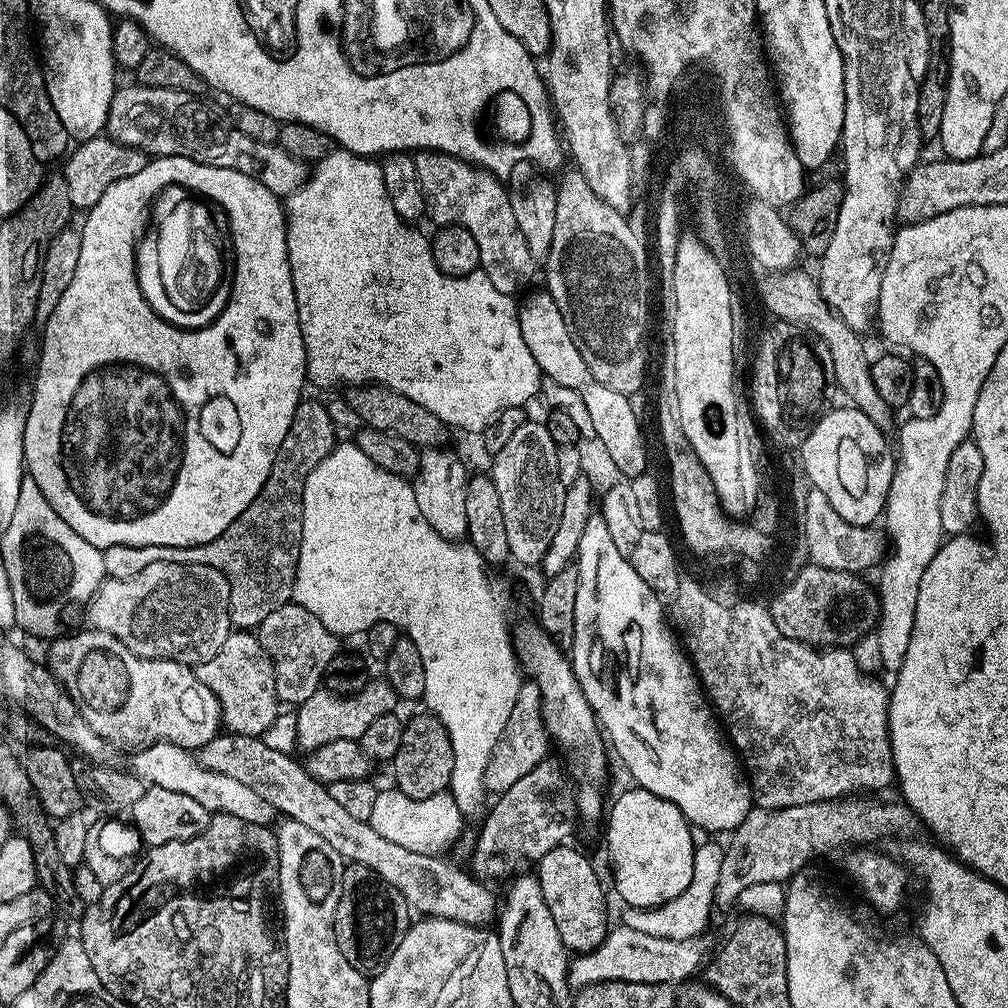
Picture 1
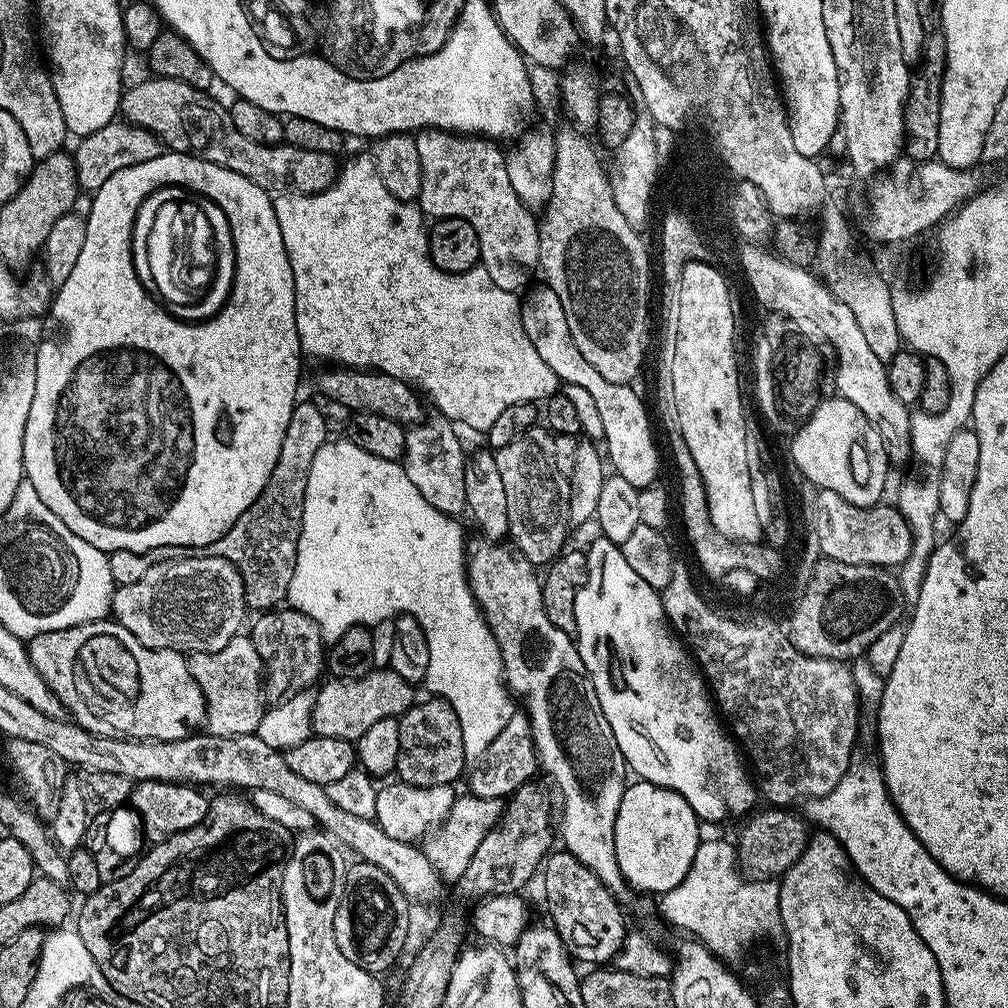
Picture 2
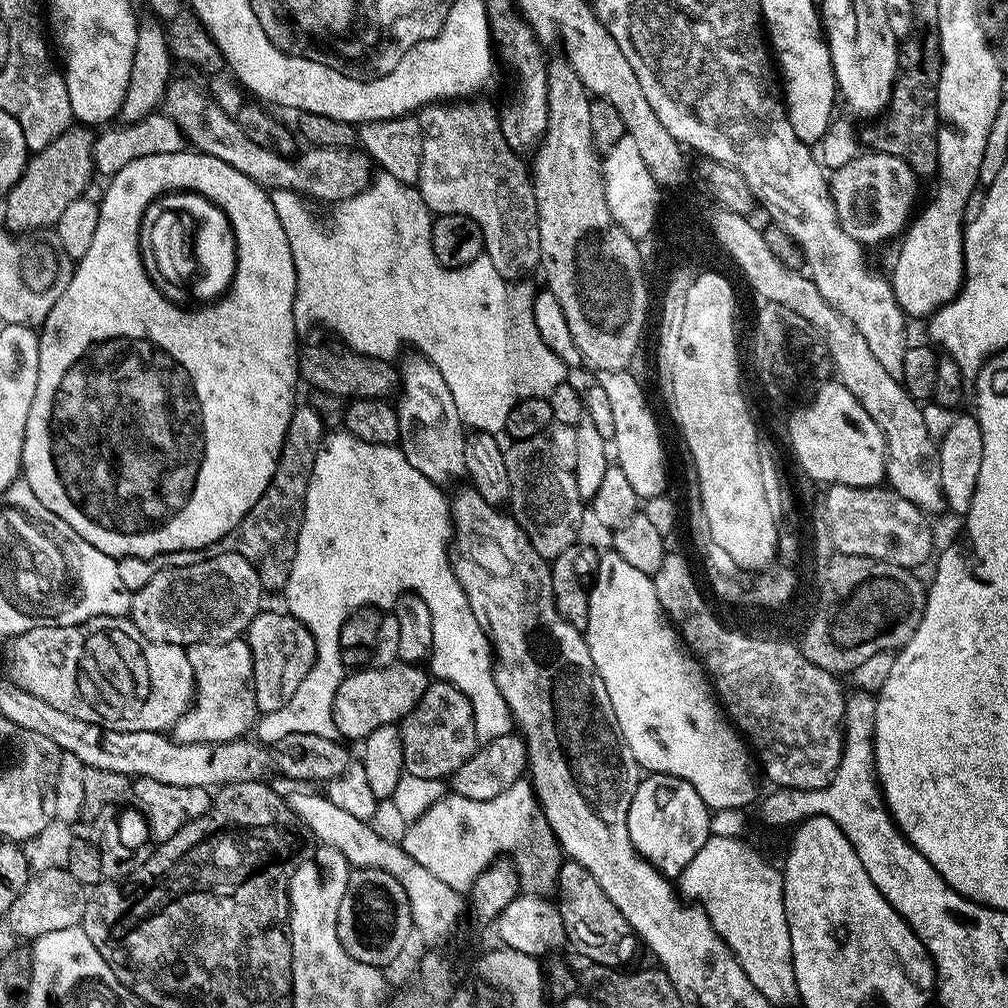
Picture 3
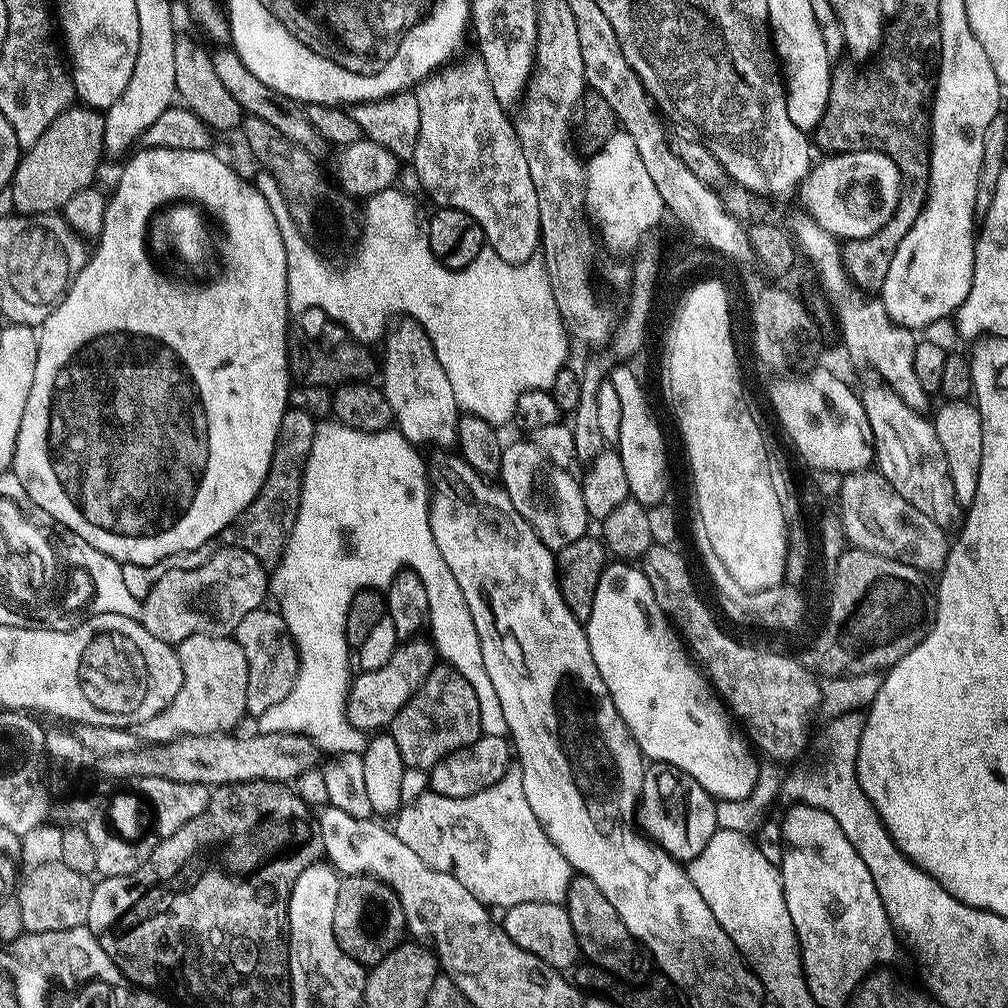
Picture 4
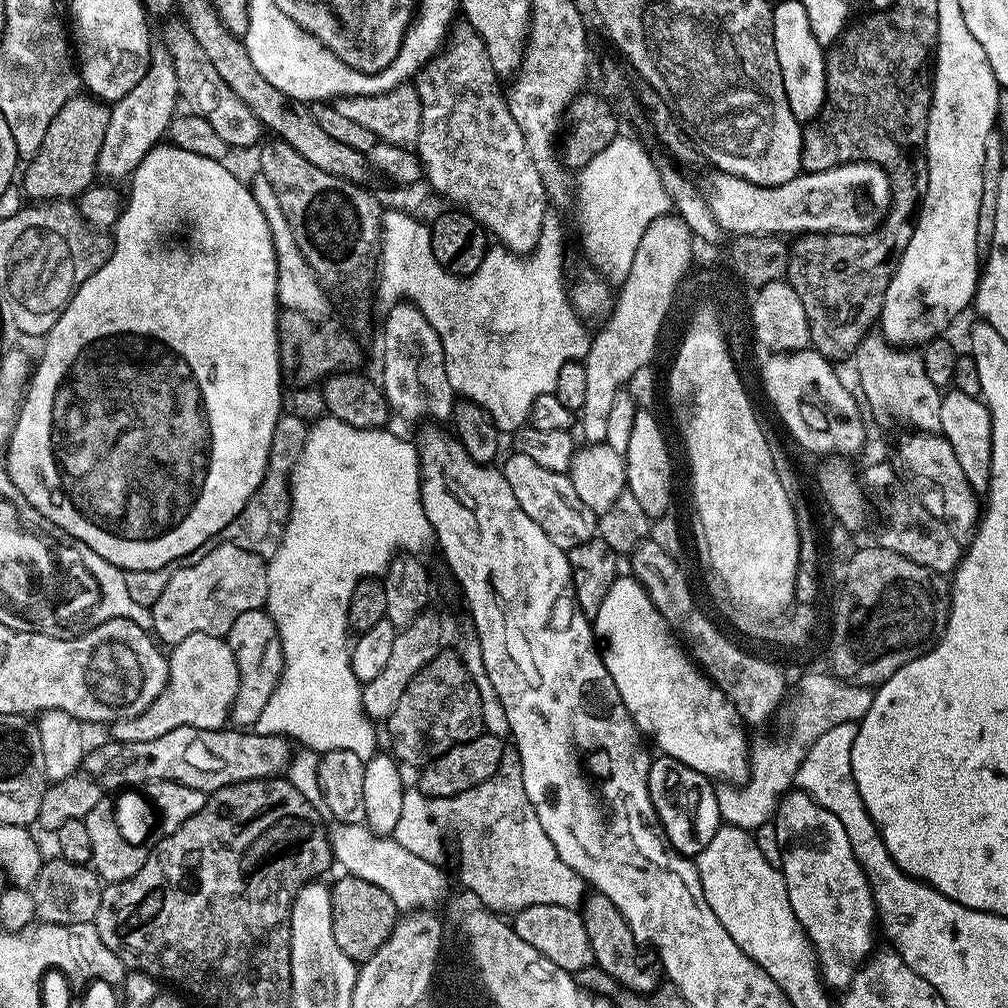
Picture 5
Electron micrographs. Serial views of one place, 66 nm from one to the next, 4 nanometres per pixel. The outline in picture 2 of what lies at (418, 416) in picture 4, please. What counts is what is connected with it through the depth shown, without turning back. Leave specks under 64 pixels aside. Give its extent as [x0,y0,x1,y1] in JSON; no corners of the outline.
[402,415,466,518]

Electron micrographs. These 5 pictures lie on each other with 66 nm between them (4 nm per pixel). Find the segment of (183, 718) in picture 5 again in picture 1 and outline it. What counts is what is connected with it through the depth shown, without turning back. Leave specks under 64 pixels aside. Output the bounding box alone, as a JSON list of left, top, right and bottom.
[194,630,276,737]

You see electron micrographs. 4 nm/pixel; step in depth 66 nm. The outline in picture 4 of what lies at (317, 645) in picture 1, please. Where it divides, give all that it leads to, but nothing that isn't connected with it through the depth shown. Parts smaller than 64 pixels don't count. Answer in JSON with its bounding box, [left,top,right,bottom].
[234,606,297,718]

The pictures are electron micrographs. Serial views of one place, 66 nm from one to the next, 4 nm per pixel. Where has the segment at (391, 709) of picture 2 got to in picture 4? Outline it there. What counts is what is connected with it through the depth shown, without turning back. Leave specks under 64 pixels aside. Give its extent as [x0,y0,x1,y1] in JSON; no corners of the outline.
[348,638,438,734]

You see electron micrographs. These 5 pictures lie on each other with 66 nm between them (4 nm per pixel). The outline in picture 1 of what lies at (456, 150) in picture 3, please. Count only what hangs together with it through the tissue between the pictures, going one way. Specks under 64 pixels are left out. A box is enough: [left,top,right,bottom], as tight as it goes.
[414,150,538,297]

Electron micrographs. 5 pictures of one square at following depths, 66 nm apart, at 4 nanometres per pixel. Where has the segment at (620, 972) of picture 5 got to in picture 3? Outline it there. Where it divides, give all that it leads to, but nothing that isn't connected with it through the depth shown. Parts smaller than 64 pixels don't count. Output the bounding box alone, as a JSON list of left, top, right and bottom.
[554,859,638,968]

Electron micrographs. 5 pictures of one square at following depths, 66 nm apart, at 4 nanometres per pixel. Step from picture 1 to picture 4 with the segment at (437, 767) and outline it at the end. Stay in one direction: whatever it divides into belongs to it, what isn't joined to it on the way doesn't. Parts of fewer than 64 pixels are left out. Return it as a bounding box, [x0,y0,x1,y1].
[390,662,481,770]

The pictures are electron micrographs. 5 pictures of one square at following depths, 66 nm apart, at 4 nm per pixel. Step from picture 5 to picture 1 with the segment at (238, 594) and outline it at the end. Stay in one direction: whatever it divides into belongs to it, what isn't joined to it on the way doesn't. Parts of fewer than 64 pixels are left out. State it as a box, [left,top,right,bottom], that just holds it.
[86,562,234,666]

